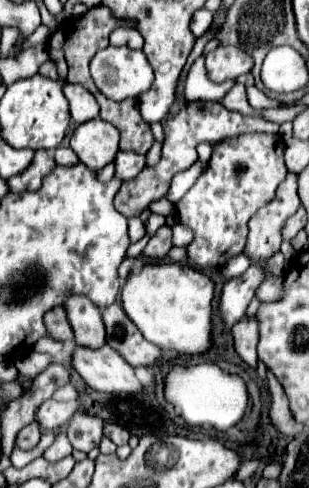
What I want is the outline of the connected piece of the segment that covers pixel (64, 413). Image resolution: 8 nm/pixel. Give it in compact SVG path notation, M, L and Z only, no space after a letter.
M54 398L46 400L38 410L36 410L36 422L40 424L40 428L44 430L56 430L64 424L68 424L68 420L72 418L72 414L80 408L78 400L72 402L56 402Z

